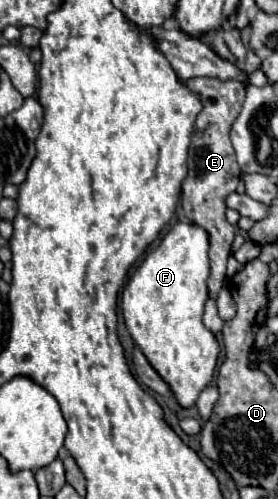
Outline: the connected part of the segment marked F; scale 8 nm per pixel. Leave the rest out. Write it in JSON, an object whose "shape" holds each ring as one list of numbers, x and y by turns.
{"shape":[[177,223,163,237,159,247,151,251,143,265,133,273,123,291,123,317,131,333,131,339,145,353,153,369,169,383,175,399,181,407,193,407,199,393,211,383,217,365,219,343,215,335,203,325,203,307,207,301,207,277,209,277,209,235,205,229,193,223]]}

